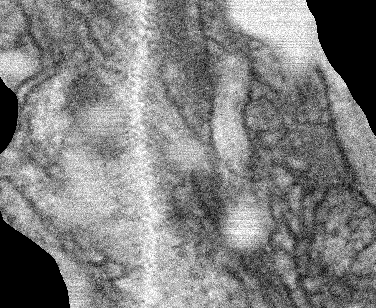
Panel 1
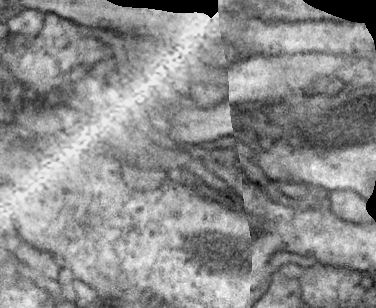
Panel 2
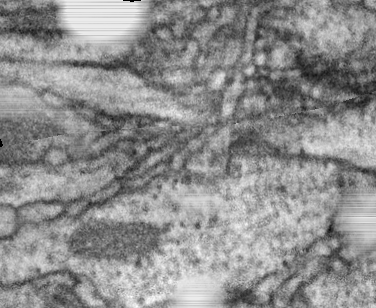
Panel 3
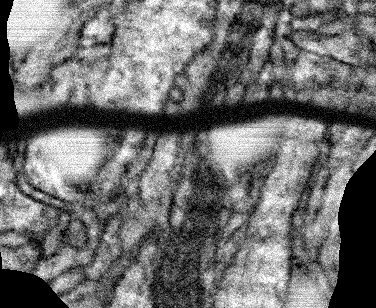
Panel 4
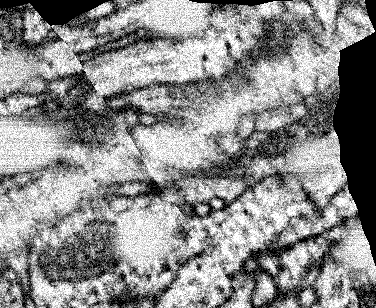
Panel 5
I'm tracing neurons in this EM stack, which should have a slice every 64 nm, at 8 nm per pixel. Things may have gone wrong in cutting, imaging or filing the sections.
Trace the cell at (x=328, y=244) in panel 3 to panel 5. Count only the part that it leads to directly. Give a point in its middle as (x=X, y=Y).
(x=263, y=295)

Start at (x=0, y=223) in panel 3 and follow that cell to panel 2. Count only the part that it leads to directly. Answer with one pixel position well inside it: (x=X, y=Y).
(x=346, y=205)

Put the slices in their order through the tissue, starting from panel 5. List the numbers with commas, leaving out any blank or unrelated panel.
5, 4, 1, 2, 3

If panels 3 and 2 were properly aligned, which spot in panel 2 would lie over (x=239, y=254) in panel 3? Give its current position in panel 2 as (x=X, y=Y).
(x=109, y=260)

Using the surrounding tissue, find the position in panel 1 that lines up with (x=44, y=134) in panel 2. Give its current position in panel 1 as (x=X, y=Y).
(x=271, y=264)

